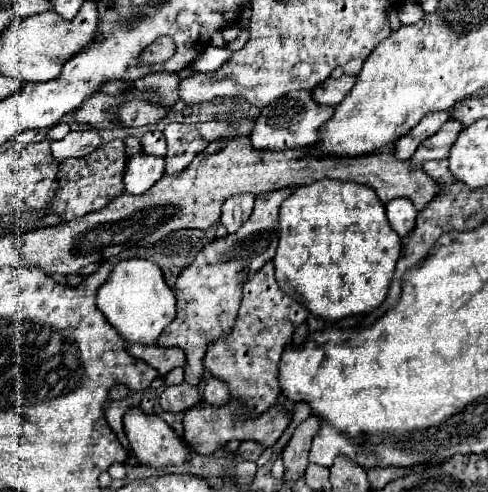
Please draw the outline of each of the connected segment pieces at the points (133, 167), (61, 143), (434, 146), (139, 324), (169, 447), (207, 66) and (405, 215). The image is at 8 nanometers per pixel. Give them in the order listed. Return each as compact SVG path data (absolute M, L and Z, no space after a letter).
M137 152L127 160L127 170L123 174L125 190L131 194L147 192L165 174L165 160L147 152Z
M79 130L79 132L69 132L63 140L51 140L51 153L57 160L67 160L71 156L81 158L85 154L91 154L93 150L97 150L97 146L101 146L101 134L99 130Z
M449 120L437 134L433 134L431 138L427 138L417 148L417 152L413 154L413 160L411 162L423 166L425 160L437 160L437 158L443 160L443 158L447 158L451 146L453 146L453 140L457 140L457 134L459 134L461 128L463 128L461 122Z
M143 258L121 260L113 266L105 286L97 290L97 308L127 342L155 344L163 328L175 318L175 294L165 284L161 268Z
M131 406L125 412L123 430L125 430L125 436L127 436L129 444L131 444L133 454L145 466L153 466L153 468L179 466L179 464L183 464L189 458L189 452L193 450L191 446L181 442L181 438L169 428L169 424L165 420L161 420L157 414L145 414L141 410L141 406Z
M207 46L203 54L199 54L199 58L191 64L193 70L197 72L209 72L209 70L217 70L217 66L223 66L225 62L229 62L229 58L233 56L233 52L223 46L223 48L215 48L215 46Z
M395 198L387 206L387 218L399 236L405 236L415 226L415 206L407 198Z

